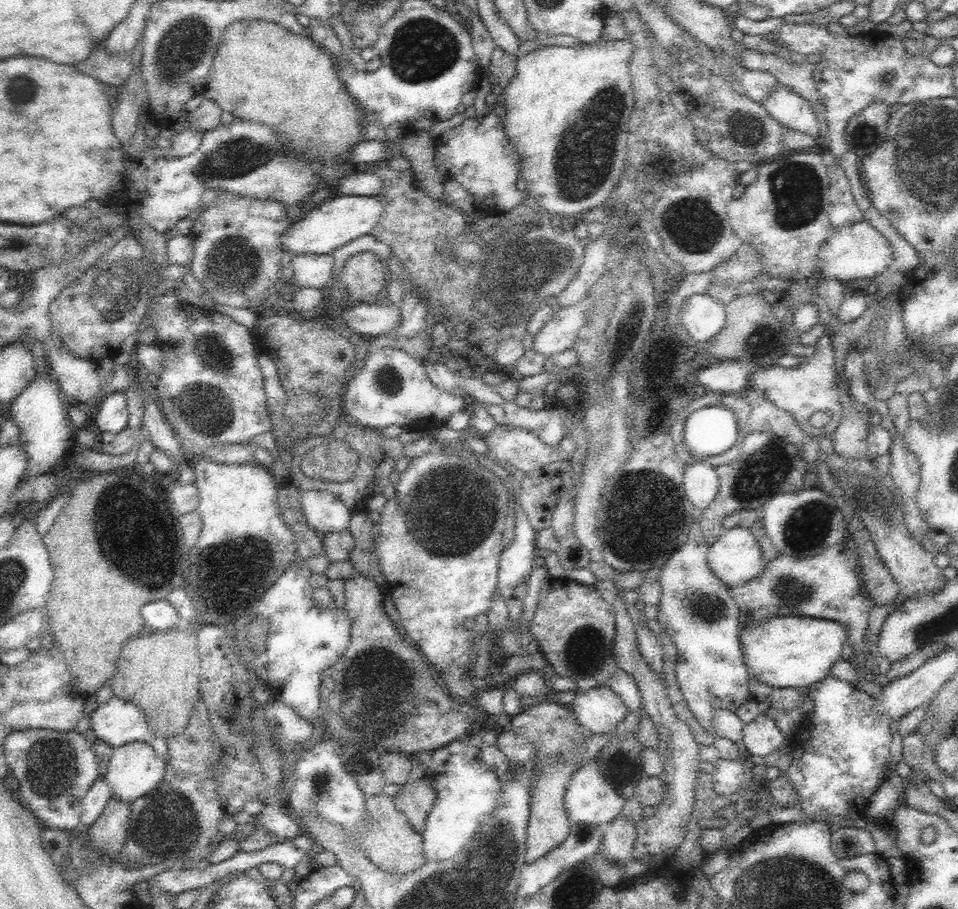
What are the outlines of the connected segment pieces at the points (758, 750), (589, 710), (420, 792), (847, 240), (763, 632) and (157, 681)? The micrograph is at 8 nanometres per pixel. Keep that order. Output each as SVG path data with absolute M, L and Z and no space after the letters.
M765 714L743 726L743 741L753 756L765 757L783 747L786 738L774 720Z
M609 683L584 692L577 691L569 706L576 715L578 728L584 737L612 732L628 713L626 705Z
M422 778L416 782L405 783L400 791L393 796L393 800L396 809L406 816L412 829L421 834L426 827L436 797L436 790L432 787L431 779Z
M864 220L851 225L833 227L831 235L820 247L818 259L818 269L826 277L838 281L864 280L864 278L874 280L895 265L894 254L888 239Z
M773 616L756 626L743 624L740 640L746 666L756 679L773 688L802 688L829 675L848 638L847 630L834 620Z
M195 623L166 628L164 632L150 632L126 639L117 660L117 671L110 678L109 684L114 694L122 700L135 704L146 716L150 728L156 736L166 740L179 736L192 718L195 703L199 698L199 650L198 626Z

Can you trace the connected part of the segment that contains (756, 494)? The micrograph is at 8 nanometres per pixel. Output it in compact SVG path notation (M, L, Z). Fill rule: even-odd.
M750 432L739 445L744 458L715 467L719 476L719 489L715 499L704 508L700 520L704 538L709 545L722 534L722 524L726 516L744 508L762 508L778 493L804 490L804 474L810 468L806 468L805 460L800 460L797 446L771 432Z

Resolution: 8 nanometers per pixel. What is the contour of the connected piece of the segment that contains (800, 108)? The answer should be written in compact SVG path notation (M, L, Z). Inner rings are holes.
M778 84L778 88L774 88L774 92L770 92L760 103L786 130L819 136L821 126L810 102L787 86Z

